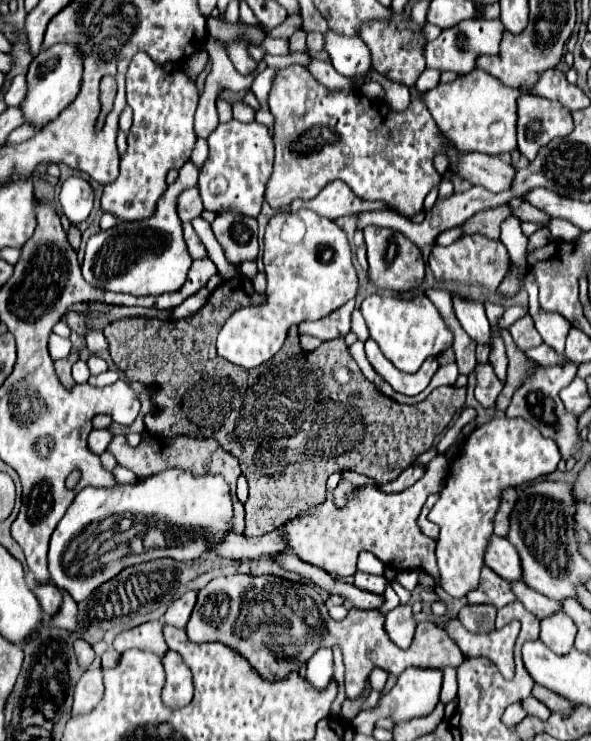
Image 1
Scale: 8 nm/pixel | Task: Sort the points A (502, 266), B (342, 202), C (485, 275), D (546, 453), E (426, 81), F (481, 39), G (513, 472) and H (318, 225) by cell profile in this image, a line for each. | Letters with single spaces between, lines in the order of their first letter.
A C
B
D G
E
F
H

